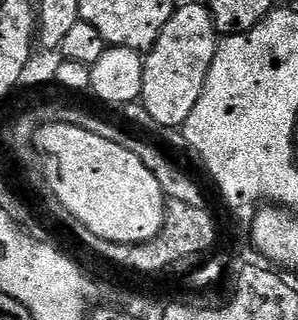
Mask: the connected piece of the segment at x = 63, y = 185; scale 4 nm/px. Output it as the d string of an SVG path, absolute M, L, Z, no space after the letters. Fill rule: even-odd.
M58 123L47 124L35 132L35 147L46 181L58 201L74 218L82 221L90 233L111 243L148 243L159 237L166 216L166 189L158 185L158 177L154 177L154 173L150 173L150 169L146 169L130 149L122 149L122 145L106 141L104 135L86 133L86 129Z

